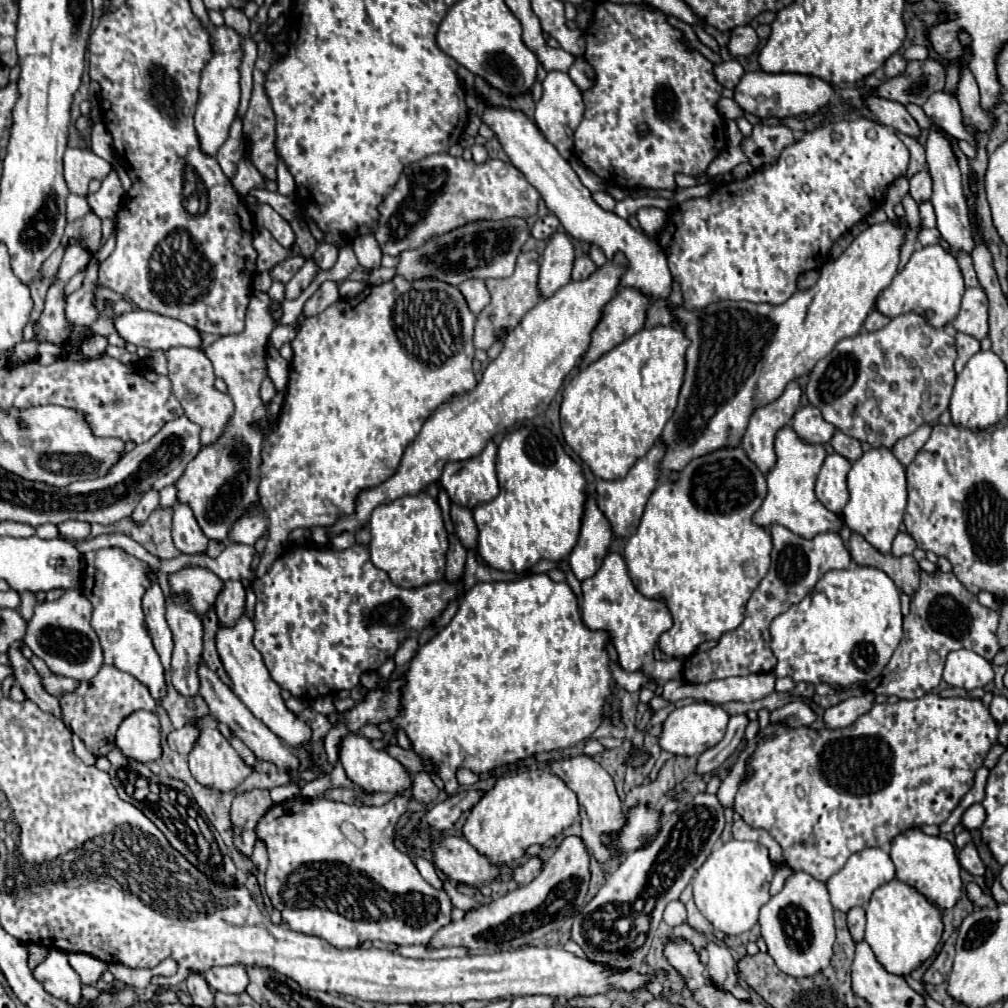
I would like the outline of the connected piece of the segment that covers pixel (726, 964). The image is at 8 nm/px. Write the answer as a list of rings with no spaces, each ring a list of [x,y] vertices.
[[[713,939],[707,941],[707,959],[709,959],[709,975],[713,977],[713,981],[717,985],[721,985],[723,989],[727,989],[729,993],[733,993],[739,999],[749,999],[749,993],[739,985],[739,977],[737,977],[737,961],[731,955],[731,949],[723,943],[717,943]]]

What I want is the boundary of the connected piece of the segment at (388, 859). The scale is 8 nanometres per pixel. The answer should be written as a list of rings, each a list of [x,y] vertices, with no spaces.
[[[405,789],[403,793],[397,793],[387,805],[383,807],[359,807],[359,805],[347,805],[347,803],[335,803],[335,801],[327,801],[327,799],[305,799],[305,797],[295,797],[283,803],[273,805],[265,817],[259,821],[257,825],[257,837],[263,839],[267,843],[267,851],[269,851],[269,867],[265,871],[265,891],[273,903],[275,909],[281,911],[283,921],[287,921],[287,925],[293,931],[305,933],[305,935],[315,935],[321,937],[325,941],[329,941],[329,945],[337,947],[337,949],[357,949],[363,941],[381,941],[385,945],[427,945],[429,939],[441,929],[445,927],[451,917],[451,899],[443,889],[435,889],[433,885],[429,885],[421,873],[417,871],[417,867],[413,865],[413,861],[399,853],[393,845],[393,835],[395,835],[395,825],[399,821],[399,817],[407,811],[411,801],[411,789]]]

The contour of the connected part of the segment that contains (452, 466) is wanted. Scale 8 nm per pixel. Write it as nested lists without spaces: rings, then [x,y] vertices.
[[[489,441],[477,457],[447,463],[439,481],[449,493],[449,499],[473,509],[475,505],[497,497],[499,483],[495,473],[495,457],[497,445]]]

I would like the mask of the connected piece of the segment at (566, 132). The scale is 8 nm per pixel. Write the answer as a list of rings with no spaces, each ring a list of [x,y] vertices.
[[[549,71],[547,77],[543,79],[543,97],[537,103],[535,109],[535,125],[543,133],[543,137],[565,157],[573,157],[573,129],[577,123],[581,123],[585,105],[583,105],[583,95],[579,87],[573,83],[569,73],[563,71]]]

